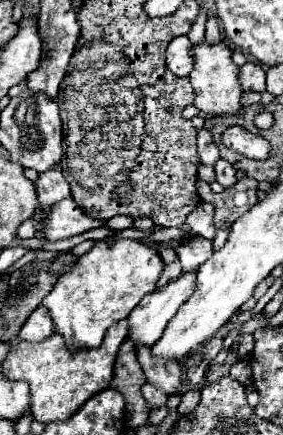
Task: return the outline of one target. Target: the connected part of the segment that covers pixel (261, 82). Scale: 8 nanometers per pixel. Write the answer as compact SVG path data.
M245 62L241 66L239 74L243 90L253 90L253 92L263 92L265 90L265 66L259 62Z

